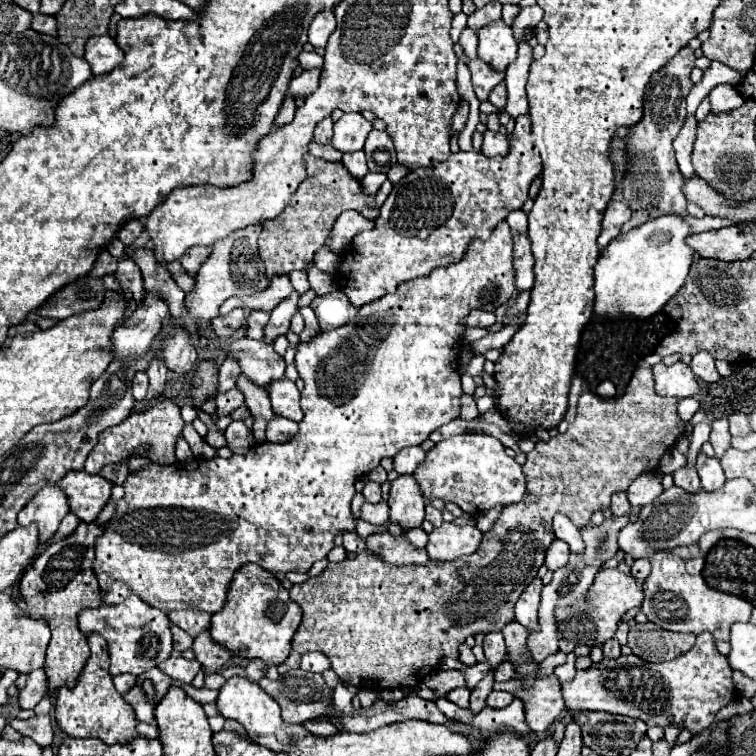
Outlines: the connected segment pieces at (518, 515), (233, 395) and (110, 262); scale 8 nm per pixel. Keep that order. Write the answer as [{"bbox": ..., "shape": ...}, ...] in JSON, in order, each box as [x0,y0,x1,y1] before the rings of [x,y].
[{"bbox":[290,367,690,691],"shape":[[[638,367],[630,379],[630,383],[626,385],[626,393],[620,395],[620,397],[614,397],[614,399],[604,399],[600,395],[596,395],[594,391],[586,389],[582,395],[580,395],[580,401],[578,401],[578,413],[576,413],[576,419],[574,423],[568,425],[568,431],[566,433],[560,433],[556,437],[550,437],[548,441],[536,441],[536,447],[526,455],[526,463],[522,467],[524,475],[526,475],[526,481],[528,481],[528,487],[526,487],[526,493],[524,497],[514,503],[514,505],[508,505],[504,507],[502,515],[498,517],[496,525],[484,533],[484,539],[478,547],[476,553],[472,555],[464,555],[456,561],[430,561],[428,565],[390,565],[386,563],[382,557],[370,553],[370,551],[362,551],[360,555],[356,557],[348,557],[340,563],[330,563],[322,575],[316,575],[316,577],[310,577],[308,581],[300,583],[300,585],[294,585],[290,589],[290,599],[296,601],[300,607],[302,607],[302,623],[298,627],[298,631],[294,633],[294,639],[292,639],[292,649],[298,651],[300,655],[302,653],[310,653],[310,651],[320,651],[324,653],[330,663],[332,663],[332,669],[334,673],[340,677],[340,681],[344,683],[350,683],[350,685],[356,685],[356,687],[362,687],[362,689],[372,689],[372,691],[384,691],[384,689],[414,689],[422,683],[422,679],[432,673],[438,663],[444,659],[444,657],[452,657],[452,659],[459,658],[458,645],[468,637],[468,635],[474,635],[476,631],[500,631],[508,621],[514,619],[514,603],[518,601],[520,593],[532,583],[532,579],[536,577],[538,569],[544,565],[544,555],[546,555],[546,549],[552,545],[552,541],[556,539],[554,535],[554,529],[552,529],[552,519],[556,513],[564,513],[568,515],[568,519],[576,525],[576,527],[584,527],[590,517],[596,513],[596,511],[604,511],[610,507],[610,495],[616,493],[616,491],[626,491],[628,485],[642,473],[646,471],[654,471],[658,469],[660,465],[660,459],[664,457],[664,453],[668,453],[676,441],[680,437],[686,435],[686,427],[690,421],[684,421],[678,413],[676,413],[676,405],[678,405],[678,399],[676,397],[660,397],[656,391],[654,391],[654,377],[652,377],[652,369],[650,367]]]},{"bbox":[212,389,244,423],"shape":[[[230,389],[228,393],[220,393],[216,397],[216,413],[212,415],[212,421],[216,423],[220,417],[230,415],[240,405],[244,405],[244,397],[242,397],[242,393],[238,389]]]},{"bbox":[92,251,118,277],"shape":[[[102,251],[100,257],[96,259],[96,265],[92,269],[92,277],[104,277],[104,275],[114,275],[118,265],[118,259],[114,259],[108,251]]]}]

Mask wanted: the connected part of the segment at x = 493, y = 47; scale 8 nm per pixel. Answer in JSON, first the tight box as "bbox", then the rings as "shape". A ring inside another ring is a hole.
{"bbox":[478,19,518,71],"shape":[[[502,19],[478,31],[478,57],[498,71],[504,71],[516,59],[516,49],[518,43],[512,35],[512,27]]]}

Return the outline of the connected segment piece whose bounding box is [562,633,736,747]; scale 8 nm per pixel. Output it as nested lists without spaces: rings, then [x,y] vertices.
[[[700,633],[696,637],[694,647],[672,659],[672,661],[664,661],[664,663],[648,663],[642,661],[636,655],[620,655],[616,659],[602,659],[600,663],[594,663],[590,669],[582,669],[576,673],[576,677],[568,683],[562,683],[562,695],[566,701],[566,709],[570,713],[578,713],[578,711],[606,711],[606,713],[618,713],[618,715],[626,715],[626,717],[634,717],[634,719],[642,719],[644,723],[652,725],[668,725],[668,723],[676,723],[684,729],[690,729],[694,735],[698,735],[702,729],[712,727],[712,735],[710,735],[710,743],[708,745],[728,745],[728,723],[718,723],[714,725],[714,715],[720,707],[724,707],[726,703],[730,703],[736,697],[736,689],[732,683],[732,669],[726,661],[726,657],[716,649],[714,645],[714,637],[710,633]]]

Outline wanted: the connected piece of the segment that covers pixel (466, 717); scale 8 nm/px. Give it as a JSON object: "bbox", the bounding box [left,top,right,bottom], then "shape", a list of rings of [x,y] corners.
{"bbox":[436,697,530,737],"shape":[[[440,697],[436,705],[446,717],[474,725],[488,735],[498,733],[498,731],[514,731],[524,737],[530,733],[524,721],[524,703],[520,703],[518,697],[506,709],[496,711],[492,707],[484,707],[480,713],[472,713],[470,709],[460,709],[458,705],[452,705],[452,701],[448,701],[446,697]]]}

